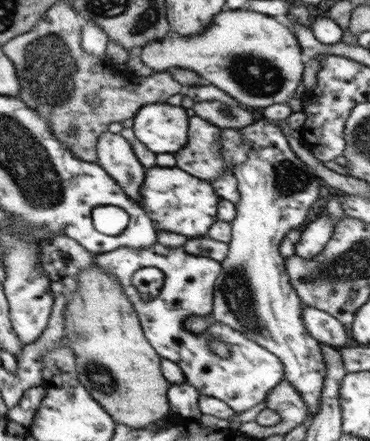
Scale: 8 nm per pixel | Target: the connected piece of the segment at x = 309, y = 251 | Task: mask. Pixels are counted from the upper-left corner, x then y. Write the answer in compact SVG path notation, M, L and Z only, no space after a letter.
M328 212L319 215L301 232L300 240L295 244L295 254L305 259L311 259L322 252L339 221L333 219Z

